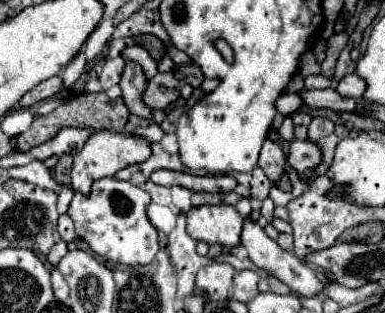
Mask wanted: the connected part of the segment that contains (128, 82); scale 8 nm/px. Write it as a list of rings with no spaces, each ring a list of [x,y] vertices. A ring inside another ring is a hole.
[[[126,61],[126,67],[120,79],[120,89],[122,89],[122,99],[128,105],[130,113],[144,117],[144,119],[152,119],[148,117],[150,113],[148,105],[142,101],[142,93],[146,91],[146,77],[140,65],[136,65],[134,61]]]

